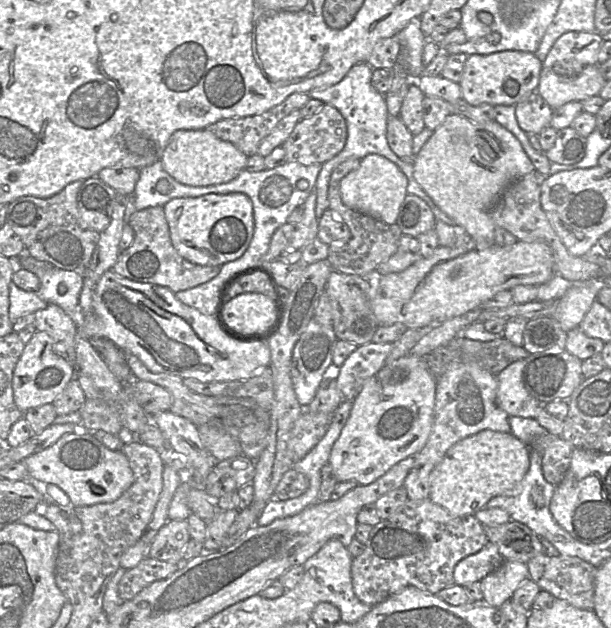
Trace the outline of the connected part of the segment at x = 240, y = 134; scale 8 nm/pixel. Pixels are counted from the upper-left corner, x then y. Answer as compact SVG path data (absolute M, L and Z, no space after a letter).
M293 93L283 102L261 114L222 119L208 129L219 139L232 143L247 157L257 154L261 141L278 122L295 109L301 109L310 99L307 93Z

